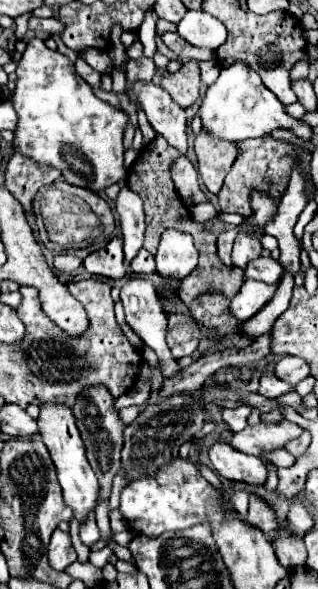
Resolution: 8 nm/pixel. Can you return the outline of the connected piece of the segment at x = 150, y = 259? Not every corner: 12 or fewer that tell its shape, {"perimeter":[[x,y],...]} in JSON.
{"perimeter":[[142,247],[130,263],[132,273],[156,273],[154,255]]}

